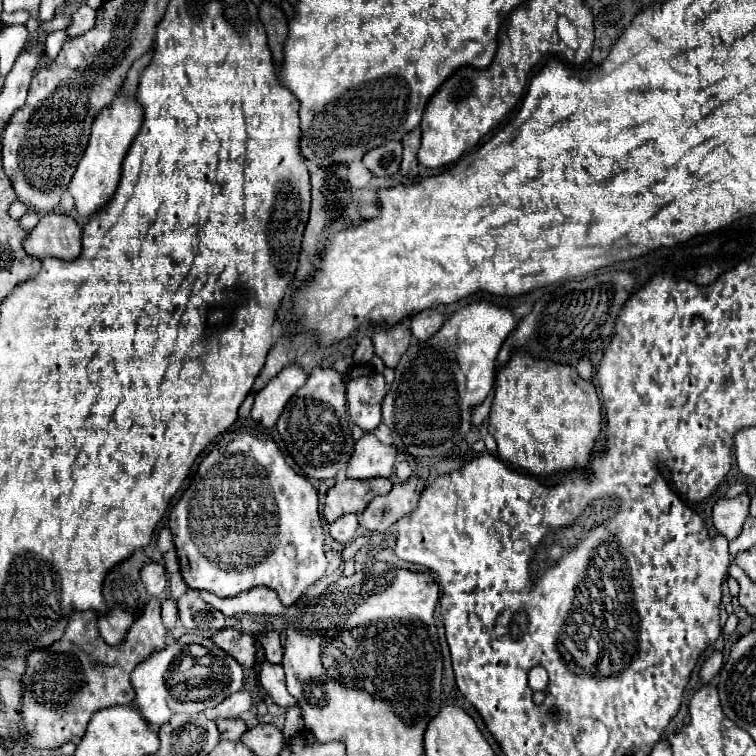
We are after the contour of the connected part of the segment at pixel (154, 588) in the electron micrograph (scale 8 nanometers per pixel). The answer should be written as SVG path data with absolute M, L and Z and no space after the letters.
M149 562L141 570L141 580L143 580L143 584L151 596L161 596L165 592L165 586L167 586L165 566L157 564L157 562Z

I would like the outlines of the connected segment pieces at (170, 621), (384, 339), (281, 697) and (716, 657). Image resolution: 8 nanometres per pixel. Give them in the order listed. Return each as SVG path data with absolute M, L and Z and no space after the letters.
M168 597L162 603L161 616L163 623L165 624L168 631L173 630L178 619L178 609L175 608L176 601L171 597Z
M405 322L391 328L375 328L373 344L375 354L385 362L385 366L395 368L403 356L403 352L411 346L413 336Z
M265 662L265 664L261 666L259 682L261 682L263 690L265 690L267 694L271 694L271 698L275 700L277 706L283 706L283 708L297 706L297 700L295 700L295 698L287 692L287 688L285 688L285 672L283 672L283 666L281 666L281 664Z
M713 652L713 654L705 660L705 664L703 664L703 668L701 668L701 680L703 680L703 682L709 682L709 680L721 670L721 664L723 664L721 652Z

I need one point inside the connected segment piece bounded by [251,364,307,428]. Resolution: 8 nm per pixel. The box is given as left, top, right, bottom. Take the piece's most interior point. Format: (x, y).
(269, 403)

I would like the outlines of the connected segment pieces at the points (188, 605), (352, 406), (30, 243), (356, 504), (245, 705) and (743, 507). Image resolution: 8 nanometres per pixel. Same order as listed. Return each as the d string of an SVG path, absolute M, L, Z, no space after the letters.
M187 590L177 600L177 608L179 608L179 620L187 630L211 634L225 626L225 616L219 610L205 604L197 590Z
M383 374L361 376L347 382L349 414L363 432L373 432L381 424L381 402L385 394Z
M49 212L49 214L39 218L37 226L25 238L23 248L25 248L27 254L39 256L39 258L55 256L55 258L61 258L61 260L75 260L81 254L81 226L67 214Z
M371 478L371 480L337 480L325 496L325 520L331 524L343 514L363 512L367 504L381 494L391 490L389 478Z
M239 690L239 692L235 692L233 696L225 698L215 710L217 710L217 714L223 716L223 718L237 718L237 716L241 716L243 712L247 712L251 706L253 706L253 696L251 696L251 692L249 692L249 690Z
M741 494L733 500L721 498L713 506L713 524L719 534L723 534L727 540L733 540L739 536L745 518L749 516L749 496Z

